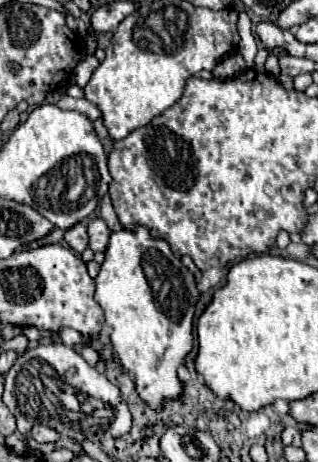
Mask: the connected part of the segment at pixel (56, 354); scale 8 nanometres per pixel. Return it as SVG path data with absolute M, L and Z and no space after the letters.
M56 340L48 343L48 345L40 344L38 347L34 347L34 349L28 349L28 351L26 351L26 357L28 357L28 359L42 359L42 361L46 361L50 367L56 370L56 373L64 383L68 383L70 387L74 387L75 392L102 399L104 403L108 403L108 405L112 407L112 411L114 411L114 419L110 421L110 427L108 427L108 431L110 431L112 437L120 437L120 435L124 435L124 433L130 431L132 417L130 417L130 411L128 411L124 399L120 397L118 387L112 385L112 383L110 383L102 373L98 373L94 367L90 367L72 348L64 347L64 344L60 340Z

